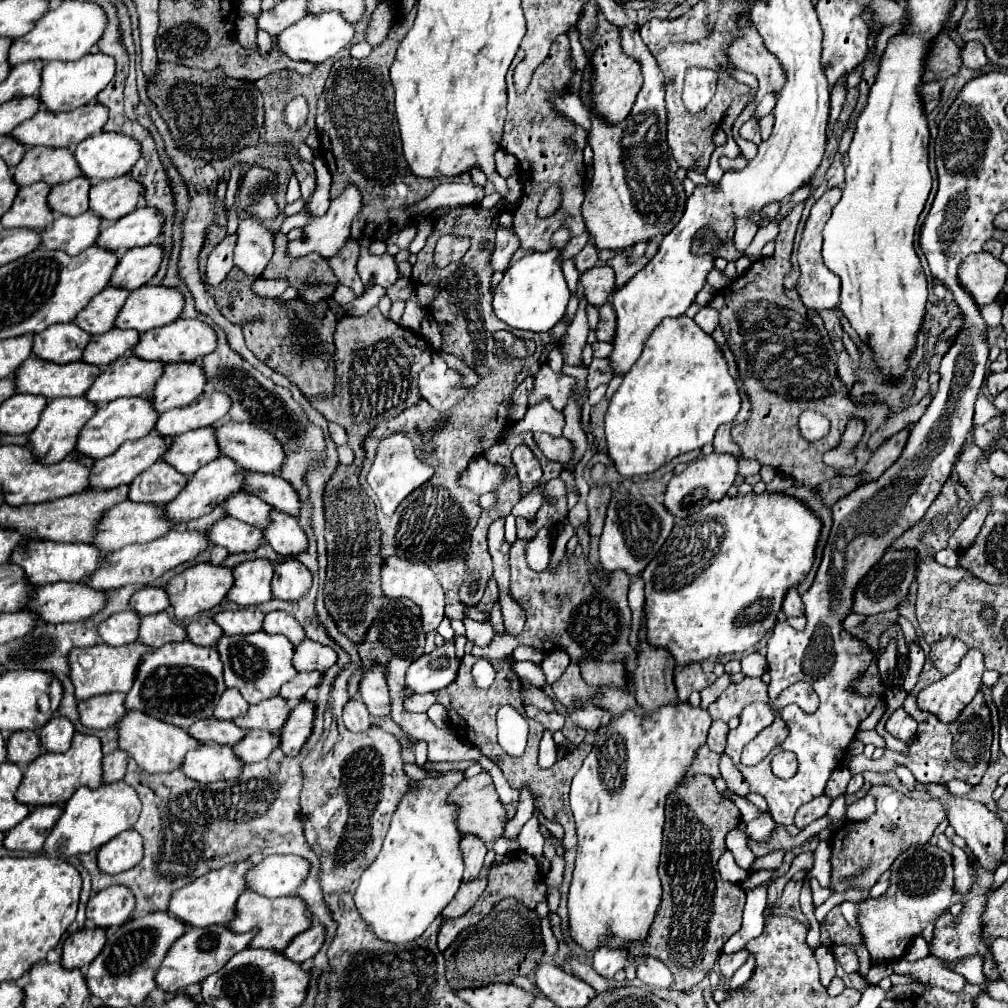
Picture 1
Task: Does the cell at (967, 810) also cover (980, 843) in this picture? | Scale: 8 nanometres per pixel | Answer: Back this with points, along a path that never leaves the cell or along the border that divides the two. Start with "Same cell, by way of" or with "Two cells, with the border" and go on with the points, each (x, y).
Same cell, by way of (976, 844)

